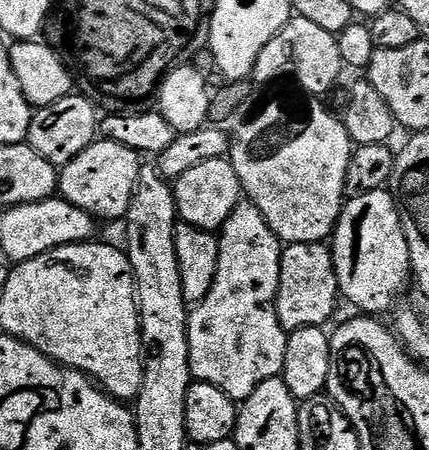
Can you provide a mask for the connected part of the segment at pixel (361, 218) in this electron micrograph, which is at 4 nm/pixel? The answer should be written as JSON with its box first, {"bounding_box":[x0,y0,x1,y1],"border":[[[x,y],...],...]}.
{"bounding_box":[332,189,412,315],"border":[[[386,189],[349,198],[343,204],[338,225],[332,234],[338,291],[366,315],[382,315],[412,277],[408,239],[404,235],[398,205]]]}

